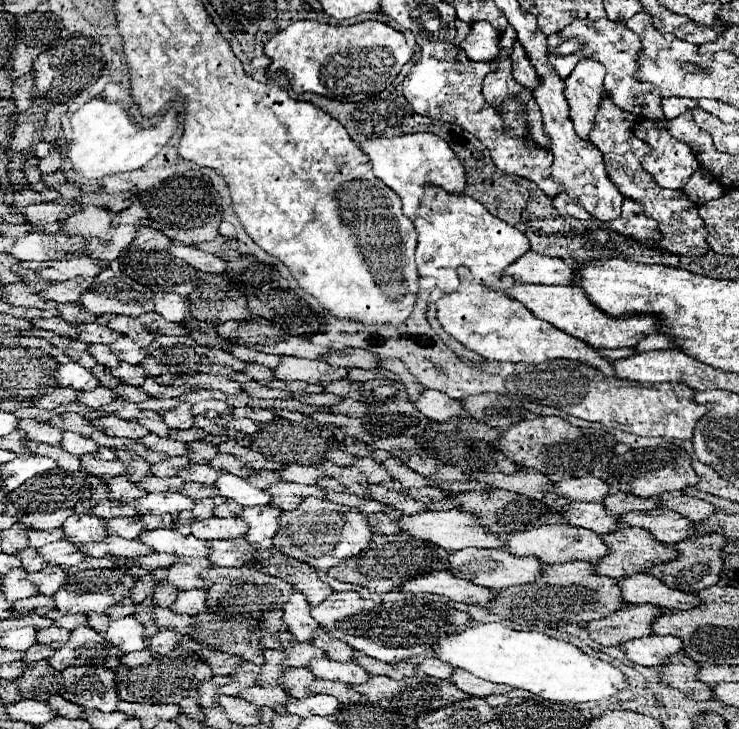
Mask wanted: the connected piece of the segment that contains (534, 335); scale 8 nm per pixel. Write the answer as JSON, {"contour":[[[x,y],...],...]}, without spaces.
{"contour":[[[457,268],[457,272],[461,278],[461,286],[455,292],[441,294],[441,298],[437,300],[437,320],[443,326],[443,330],[451,334],[455,340],[459,340],[465,348],[473,350],[475,354],[487,360],[497,360],[497,362],[539,364],[543,360],[571,358],[571,360],[579,360],[599,368],[609,378],[615,376],[611,362],[601,358],[583,340],[577,340],[553,328],[551,324],[539,320],[527,308],[523,308],[523,304],[519,304],[517,300],[511,300],[499,294],[497,290],[475,282],[465,268]]]}

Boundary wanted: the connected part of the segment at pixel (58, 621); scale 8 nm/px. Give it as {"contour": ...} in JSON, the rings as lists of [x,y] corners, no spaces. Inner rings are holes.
{"contour":[[[49,610],[47,618],[51,618],[55,626],[65,628],[65,630],[75,630],[77,626],[87,624],[87,616],[83,616],[83,614],[61,614],[59,610]]]}

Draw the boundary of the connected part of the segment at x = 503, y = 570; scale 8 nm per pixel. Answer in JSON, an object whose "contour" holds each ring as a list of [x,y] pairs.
{"contour":[[[467,548],[467,550],[459,550],[459,552],[451,552],[447,556],[447,572],[451,572],[455,578],[465,578],[477,586],[485,586],[485,588],[509,588],[515,584],[525,584],[527,580],[535,580],[535,576],[539,576],[539,570],[543,568],[543,564],[539,564],[539,560],[535,560],[535,556],[511,556],[509,552],[503,552],[503,548]]]}

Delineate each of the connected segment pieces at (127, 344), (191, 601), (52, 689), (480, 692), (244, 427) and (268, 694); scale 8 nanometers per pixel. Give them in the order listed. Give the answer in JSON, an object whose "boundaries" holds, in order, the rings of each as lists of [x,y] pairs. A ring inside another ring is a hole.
{"boundaries":[[[[121,336],[115,340],[115,344],[109,344],[109,350],[121,360],[121,362],[127,362],[127,364],[139,364],[145,356],[145,352],[129,338]]],[[[185,590],[177,594],[175,600],[175,612],[177,614],[199,614],[207,610],[207,602],[205,602],[205,590]]],[[[35,662],[35,664],[27,664],[23,674],[15,680],[17,690],[21,692],[23,698],[31,698],[31,700],[47,700],[51,694],[57,692],[57,686],[61,684],[61,672],[51,668],[45,662]]],[[[453,670],[449,682],[455,684],[465,694],[477,696],[477,698],[487,698],[487,696],[495,696],[495,694],[503,694],[503,692],[509,692],[511,690],[507,686],[487,684],[487,680],[479,680],[475,676],[465,676],[465,672],[459,672],[459,670]]],[[[237,418],[237,420],[231,420],[229,422],[229,428],[231,430],[237,430],[237,432],[243,432],[243,434],[255,434],[259,430],[257,422],[249,420],[249,418]]],[[[251,686],[251,688],[243,690],[243,692],[239,692],[237,698],[243,698],[243,700],[255,704],[255,706],[269,706],[269,708],[273,708],[273,710],[275,710],[275,708],[283,708],[285,702],[291,700],[291,698],[287,696],[287,692],[281,690],[279,686],[275,686],[275,688]]]]}

